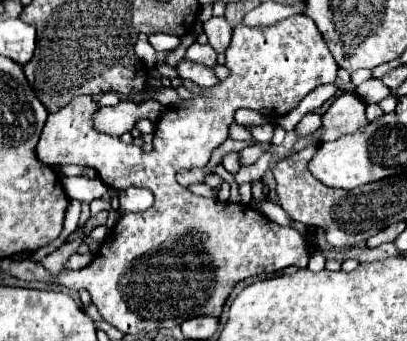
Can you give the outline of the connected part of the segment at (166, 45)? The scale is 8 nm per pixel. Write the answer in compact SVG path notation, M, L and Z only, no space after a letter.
M150 34L148 40L150 40L150 44L152 44L158 52L174 50L174 48L180 44L180 38L177 36L170 36L170 34Z

